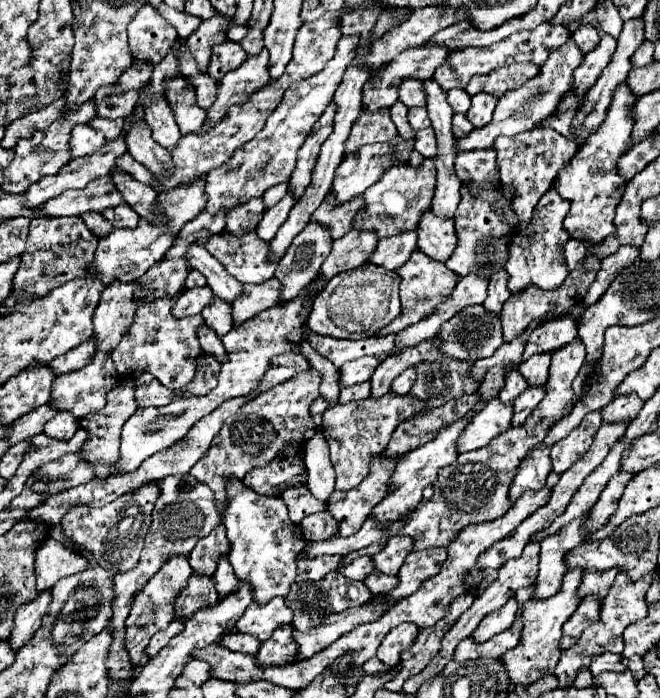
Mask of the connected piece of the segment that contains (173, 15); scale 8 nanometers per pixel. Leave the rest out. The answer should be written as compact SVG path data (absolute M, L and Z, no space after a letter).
M161 2L157 6L157 12L177 30L177 34L179 34L181 40L185 40L201 24L201 20L195 20L195 16L191 16L187 12L179 12L175 8L169 8L165 2Z

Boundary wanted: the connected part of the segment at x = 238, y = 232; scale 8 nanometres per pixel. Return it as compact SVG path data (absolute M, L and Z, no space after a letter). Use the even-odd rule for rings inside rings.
M261 198L259 200L249 200L247 204L231 210L227 214L225 232L233 234L233 236L243 236L243 234L255 230L259 220L263 218L263 212L265 212L265 206L263 206Z

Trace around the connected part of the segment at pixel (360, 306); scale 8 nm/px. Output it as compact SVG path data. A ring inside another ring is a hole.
M363 264L351 272L341 272L339 276L335 276L335 280L327 284L327 288L317 294L313 310L307 318L307 326L321 336L361 340L375 336L399 314L399 276L375 264Z

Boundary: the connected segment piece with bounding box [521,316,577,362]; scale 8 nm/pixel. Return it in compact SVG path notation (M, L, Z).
M565 316L559 320L549 320L539 324L527 338L523 360L529 360L537 352L549 352L555 348L561 348L563 344L569 344L577 336L577 320Z

